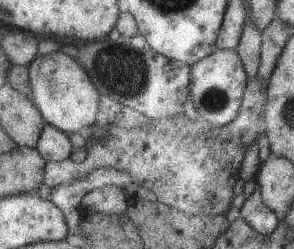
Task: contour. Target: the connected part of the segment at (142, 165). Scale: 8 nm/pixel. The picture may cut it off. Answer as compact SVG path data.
M256 77L247 79L238 114L223 127L212 126L198 115L193 121L184 114L149 120L146 130L128 131L116 123L108 123L109 133L104 139L93 141L81 163L70 159L45 161L43 183L53 189L88 174L92 169L108 167L128 173L134 184L148 188L156 196L155 200L164 206L189 215L224 214L234 197L232 187L239 177L244 151L265 128L260 122L266 101L261 86Z

